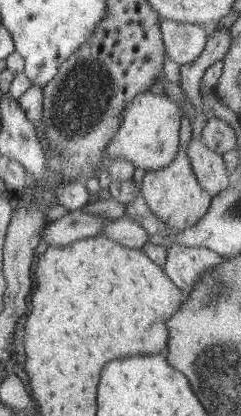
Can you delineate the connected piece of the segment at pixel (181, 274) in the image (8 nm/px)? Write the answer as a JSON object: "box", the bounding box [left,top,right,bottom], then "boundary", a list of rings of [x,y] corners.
{"box":[161,242,223,299],"boundary":[[[173,242],[166,249],[165,262],[161,267],[185,299],[198,283],[202,272],[211,271],[223,259],[207,248]]]}

